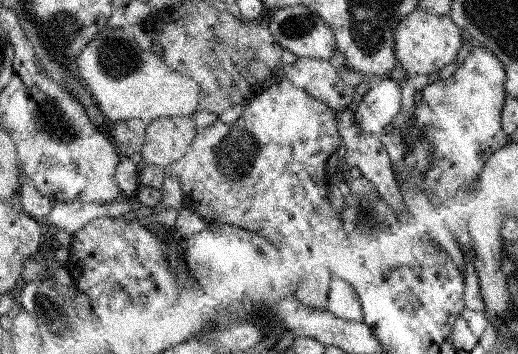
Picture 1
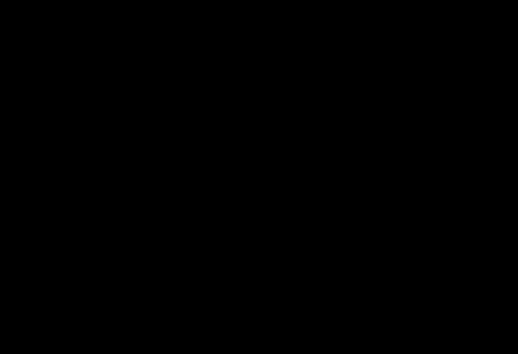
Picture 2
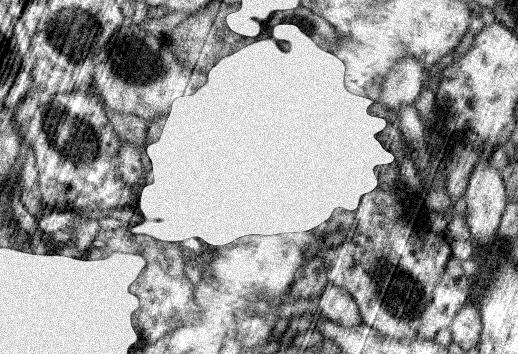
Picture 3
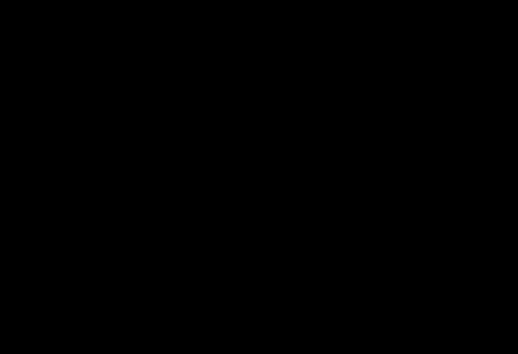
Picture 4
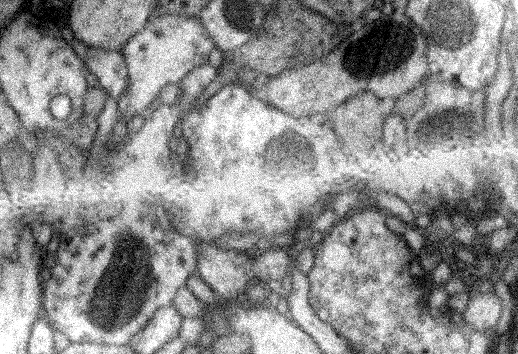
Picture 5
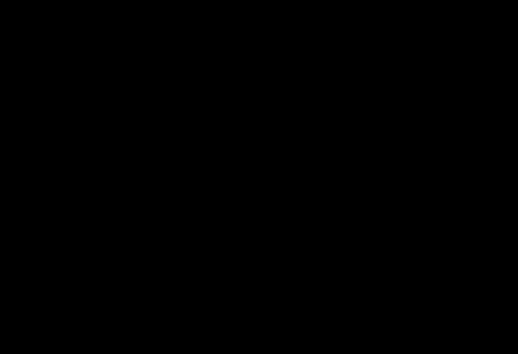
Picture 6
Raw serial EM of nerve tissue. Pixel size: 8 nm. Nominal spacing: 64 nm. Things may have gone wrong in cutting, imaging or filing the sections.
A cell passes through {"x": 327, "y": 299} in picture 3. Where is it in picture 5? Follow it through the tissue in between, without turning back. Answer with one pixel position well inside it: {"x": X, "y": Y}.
{"x": 164, "y": 325}

